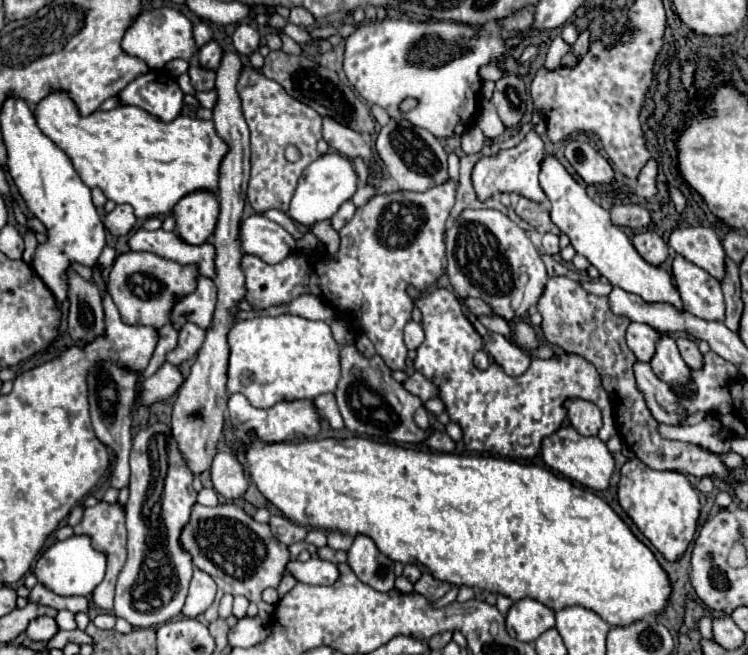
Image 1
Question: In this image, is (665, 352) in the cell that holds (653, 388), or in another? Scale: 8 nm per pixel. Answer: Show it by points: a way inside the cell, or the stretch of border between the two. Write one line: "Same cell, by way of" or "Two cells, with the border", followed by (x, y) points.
Two cells, with the border (650, 363), (654, 374), (662, 382), (668, 384), (677, 394), (677, 397), (679, 397)

